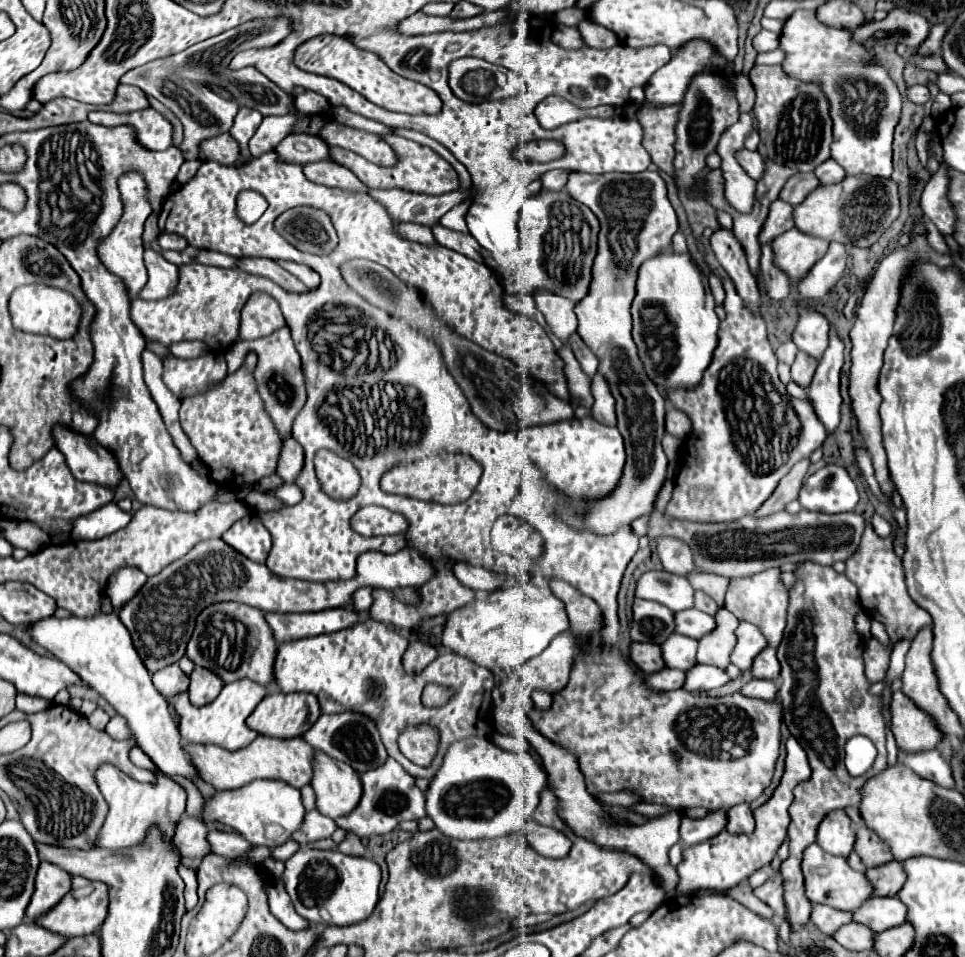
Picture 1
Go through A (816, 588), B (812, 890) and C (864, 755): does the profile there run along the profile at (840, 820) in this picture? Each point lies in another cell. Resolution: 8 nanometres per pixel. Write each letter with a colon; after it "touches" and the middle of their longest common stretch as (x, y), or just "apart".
A: touches (822, 819)
B: touches (827, 852)
C: apart

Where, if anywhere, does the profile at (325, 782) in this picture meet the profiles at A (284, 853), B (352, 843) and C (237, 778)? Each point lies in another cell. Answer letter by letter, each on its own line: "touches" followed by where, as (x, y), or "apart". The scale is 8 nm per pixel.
A: apart
B: apart
C: touches (311, 766)

